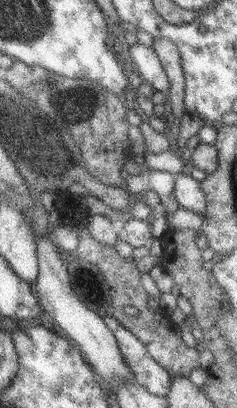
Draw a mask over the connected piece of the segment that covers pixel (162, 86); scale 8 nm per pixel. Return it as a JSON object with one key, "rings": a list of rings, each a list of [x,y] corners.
{"rings":[[[137,42],[130,47],[130,53],[142,81],[170,97],[171,80],[156,50]]]}

